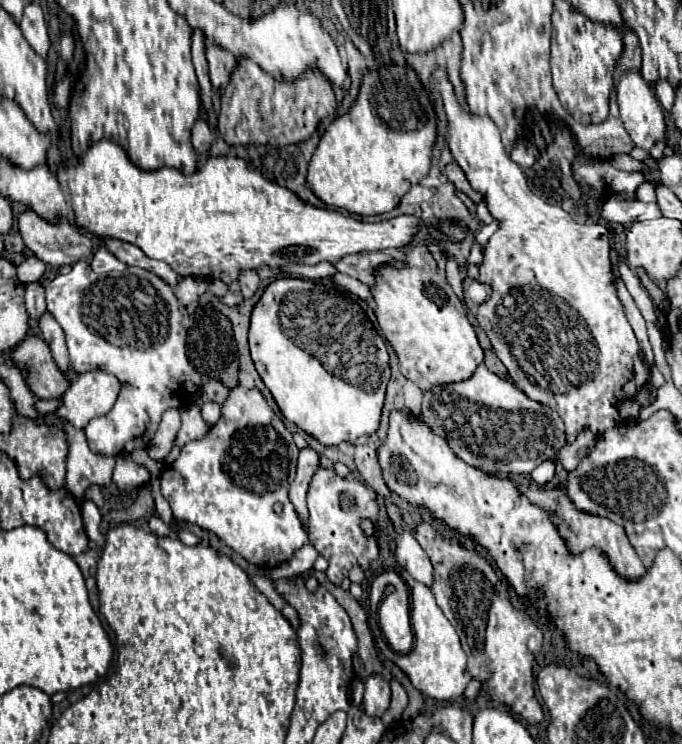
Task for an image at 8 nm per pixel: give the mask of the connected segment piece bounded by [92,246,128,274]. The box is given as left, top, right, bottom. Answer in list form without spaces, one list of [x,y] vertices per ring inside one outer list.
[[[100,246],[92,258],[92,270],[102,274],[102,272],[110,272],[110,270],[126,270],[128,266],[124,262],[120,262],[106,246]]]

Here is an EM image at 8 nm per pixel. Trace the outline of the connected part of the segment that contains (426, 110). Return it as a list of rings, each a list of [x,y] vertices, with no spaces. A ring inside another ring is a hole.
[[[382,66],[378,72],[368,72],[364,76],[356,104],[350,108],[348,114],[336,118],[320,138],[320,144],[308,166],[306,182],[310,190],[326,206],[348,210],[350,214],[362,218],[390,212],[392,208],[398,206],[400,198],[428,174],[434,138],[436,138],[436,114],[414,70],[402,66]],[[394,112],[404,112],[404,116],[394,118]]]

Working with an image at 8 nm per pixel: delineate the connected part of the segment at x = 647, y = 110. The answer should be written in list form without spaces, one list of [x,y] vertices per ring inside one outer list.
[[[630,70],[626,74],[622,74],[620,84],[616,88],[618,92],[618,108],[620,108],[620,118],[624,122],[624,128],[628,130],[632,142],[638,148],[650,150],[650,146],[654,146],[658,140],[666,138],[666,126],[664,126],[664,114],[662,114],[662,106],[656,100],[654,90],[646,84],[646,80],[642,78],[642,74],[638,70]]]

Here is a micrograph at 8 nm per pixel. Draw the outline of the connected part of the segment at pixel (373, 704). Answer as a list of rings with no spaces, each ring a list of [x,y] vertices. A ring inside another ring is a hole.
[[[372,674],[364,686],[366,686],[366,694],[362,704],[366,714],[380,718],[390,704],[390,694],[392,694],[390,684],[382,674]]]

